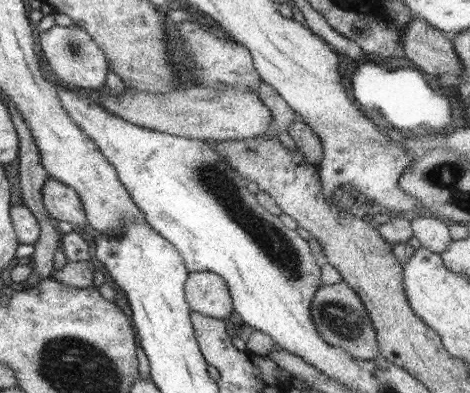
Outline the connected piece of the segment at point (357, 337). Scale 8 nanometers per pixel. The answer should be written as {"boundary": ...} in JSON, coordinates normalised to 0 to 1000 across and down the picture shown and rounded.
{"boundary":[[[736,723],[683,725],[668,746],[660,804],[683,863],[709,883],[730,885],[745,906],[783,916],[804,901],[800,847],[764,753]]]}

